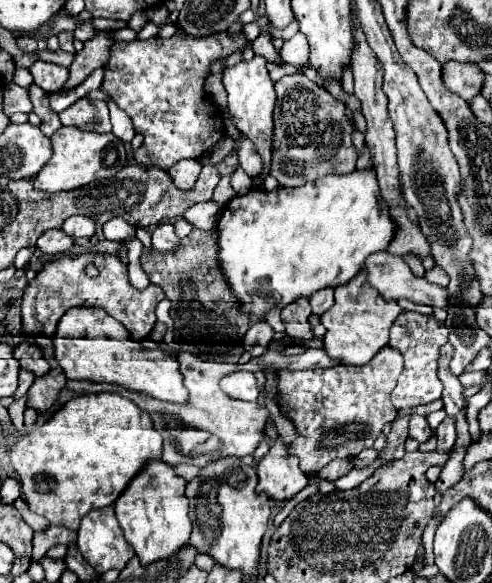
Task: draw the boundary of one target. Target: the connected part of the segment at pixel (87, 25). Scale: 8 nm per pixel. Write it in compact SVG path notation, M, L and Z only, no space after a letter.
M91 20L85 21L82 25L79 25L74 31L74 39L85 42L96 35L96 30Z

